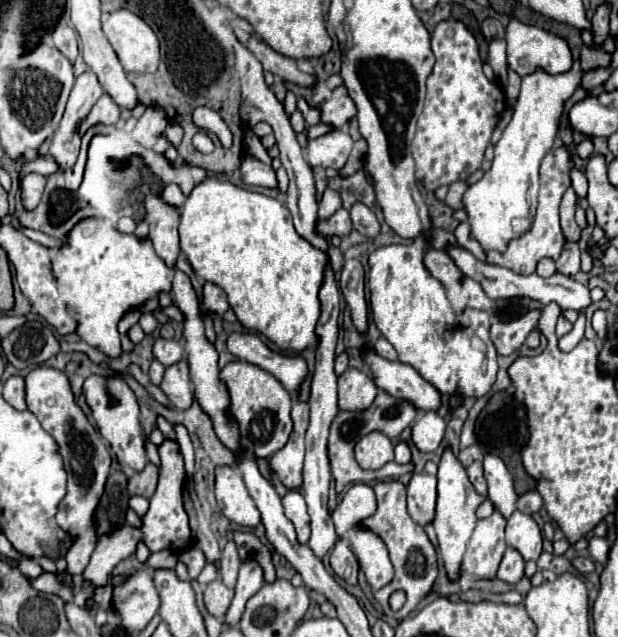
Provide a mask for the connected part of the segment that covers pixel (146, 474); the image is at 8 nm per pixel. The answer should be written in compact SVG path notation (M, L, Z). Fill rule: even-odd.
M148 463L142 471L130 475L128 493L142 495L142 497L150 499L154 489L156 489L156 483L158 483L158 467L154 463Z

